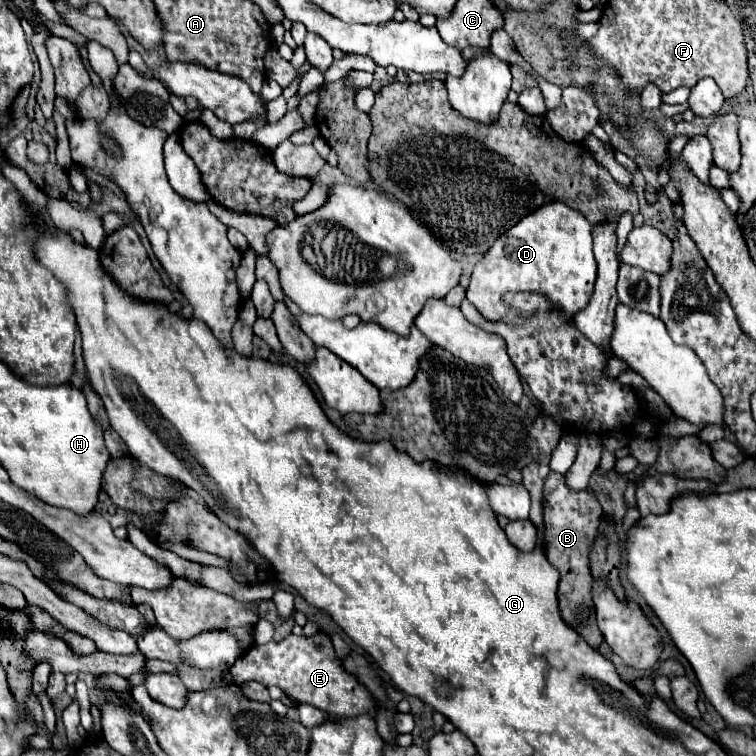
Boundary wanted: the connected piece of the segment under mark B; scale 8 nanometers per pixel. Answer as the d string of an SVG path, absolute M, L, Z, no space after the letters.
M550 471L544 483L544 527L546 527L546 559L560 571L558 605L560 615L568 627L572 627L590 647L598 649L602 633L596 625L594 601L592 601L592 573L590 573L590 549L598 537L598 525L602 507L594 491L572 491L566 485L562 473Z

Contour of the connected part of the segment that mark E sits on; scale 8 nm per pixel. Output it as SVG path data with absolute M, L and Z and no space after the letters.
M290 633L282 641L270 641L268 645L252 645L230 667L230 673L236 685L242 685L246 681L258 681L266 687L278 685L296 703L308 703L328 713L344 717L354 717L358 713L374 715L374 699L352 675L342 669L334 653L332 641L326 633L316 633L316 637Z

